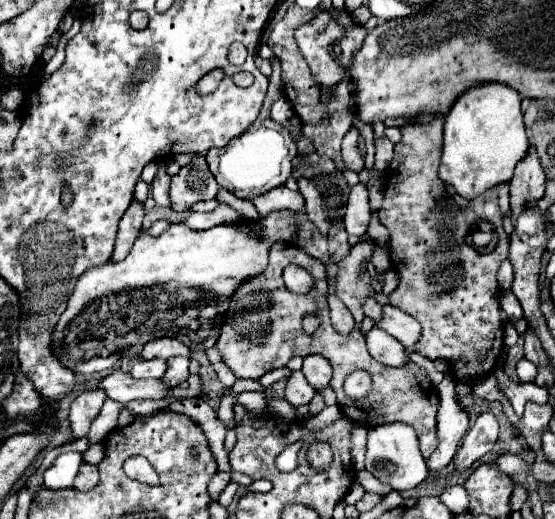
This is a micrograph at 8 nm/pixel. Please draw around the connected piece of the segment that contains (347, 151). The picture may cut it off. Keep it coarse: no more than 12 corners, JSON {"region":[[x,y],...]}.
{"region":[[355,128],[343,138],[345,168],[361,172],[363,154],[357,148],[359,132]]}

